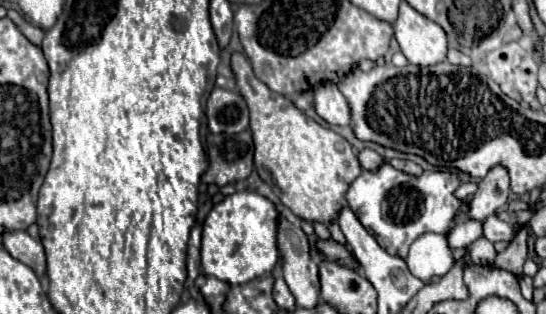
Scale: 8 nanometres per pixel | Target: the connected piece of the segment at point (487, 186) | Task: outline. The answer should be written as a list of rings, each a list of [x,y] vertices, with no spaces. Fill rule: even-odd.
[[[497,166],[493,168],[481,182],[477,192],[473,194],[467,210],[469,220],[485,220],[495,214],[509,200],[509,176],[507,170]]]

